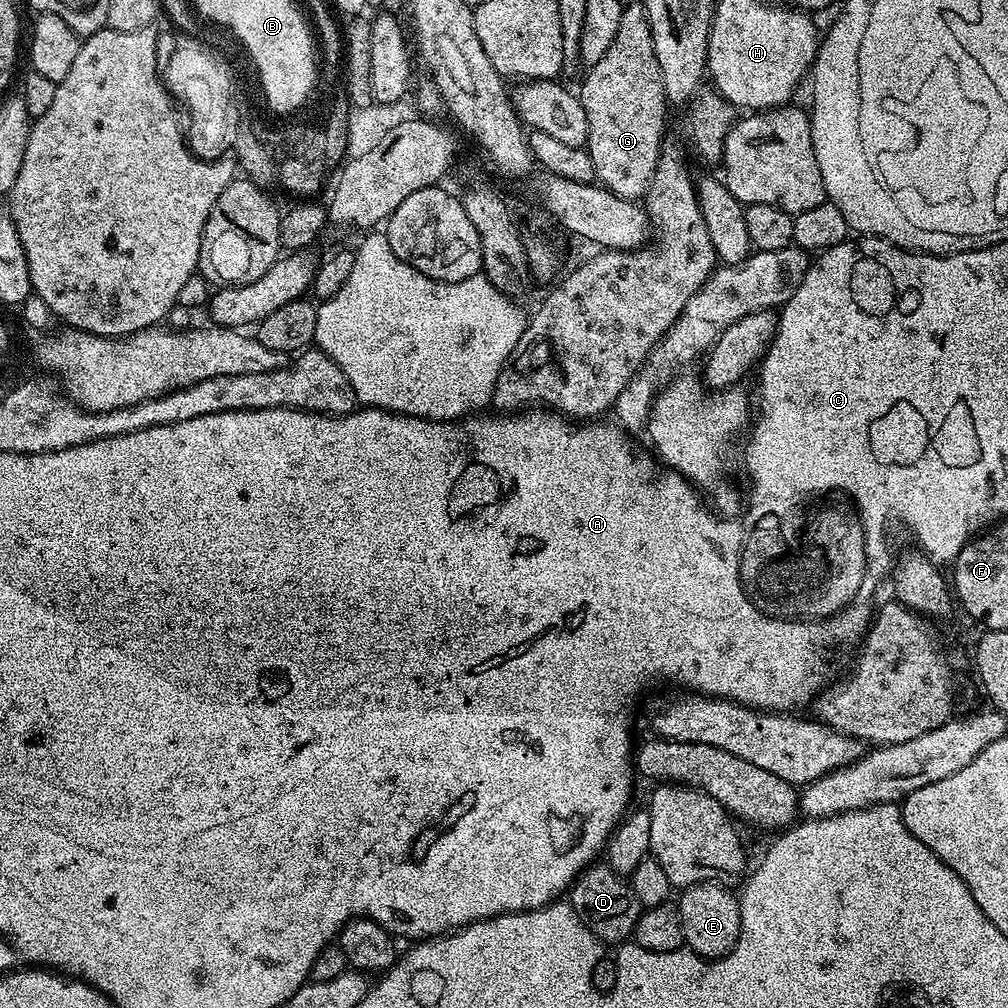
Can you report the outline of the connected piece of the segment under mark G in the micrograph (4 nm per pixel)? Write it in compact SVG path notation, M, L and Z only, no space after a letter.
M643 3L624 4L622 19L618 22L618 34L614 34L610 50L606 50L606 54L602 54L598 62L591 64L583 73L583 80L584 85L578 88L578 95L582 102L582 110L586 110L588 123L586 151L594 162L596 180L618 198L639 201L654 178L654 170L665 147L664 115L670 111L669 102L664 97L662 70L658 66L658 58L654 58L654 38L650 34L650 22L646 18Z

